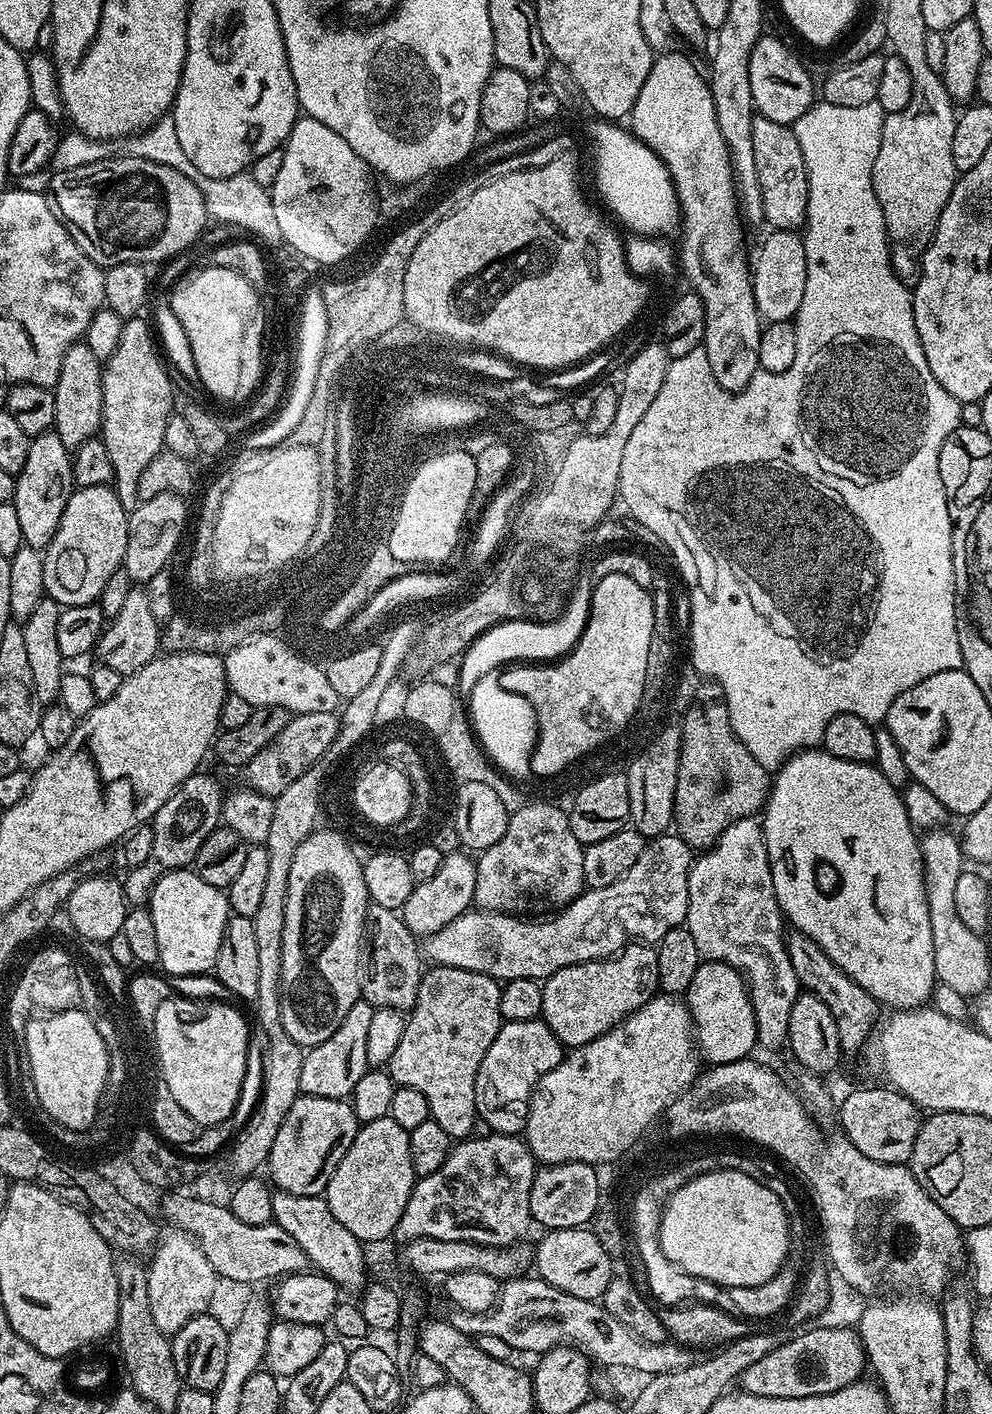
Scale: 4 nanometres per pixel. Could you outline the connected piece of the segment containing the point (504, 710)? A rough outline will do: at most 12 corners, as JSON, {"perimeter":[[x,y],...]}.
{"perimeter":[[482,677],[467,697],[492,764],[532,760],[536,715],[522,694]]}

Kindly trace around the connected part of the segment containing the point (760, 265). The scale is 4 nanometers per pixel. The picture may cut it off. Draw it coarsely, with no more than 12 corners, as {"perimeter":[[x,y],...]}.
{"perimeter":[[769,231],[752,268],[755,306],[791,321],[805,293],[803,237]]}

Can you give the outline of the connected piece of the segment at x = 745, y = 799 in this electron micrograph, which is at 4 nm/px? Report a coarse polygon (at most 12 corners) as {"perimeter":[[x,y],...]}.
{"perimeter":[[701,683],[679,725],[674,832],[704,850],[763,813],[769,769],[716,758],[732,730]]}

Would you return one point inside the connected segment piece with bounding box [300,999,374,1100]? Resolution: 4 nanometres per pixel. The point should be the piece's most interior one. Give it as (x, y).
(331, 1069)

